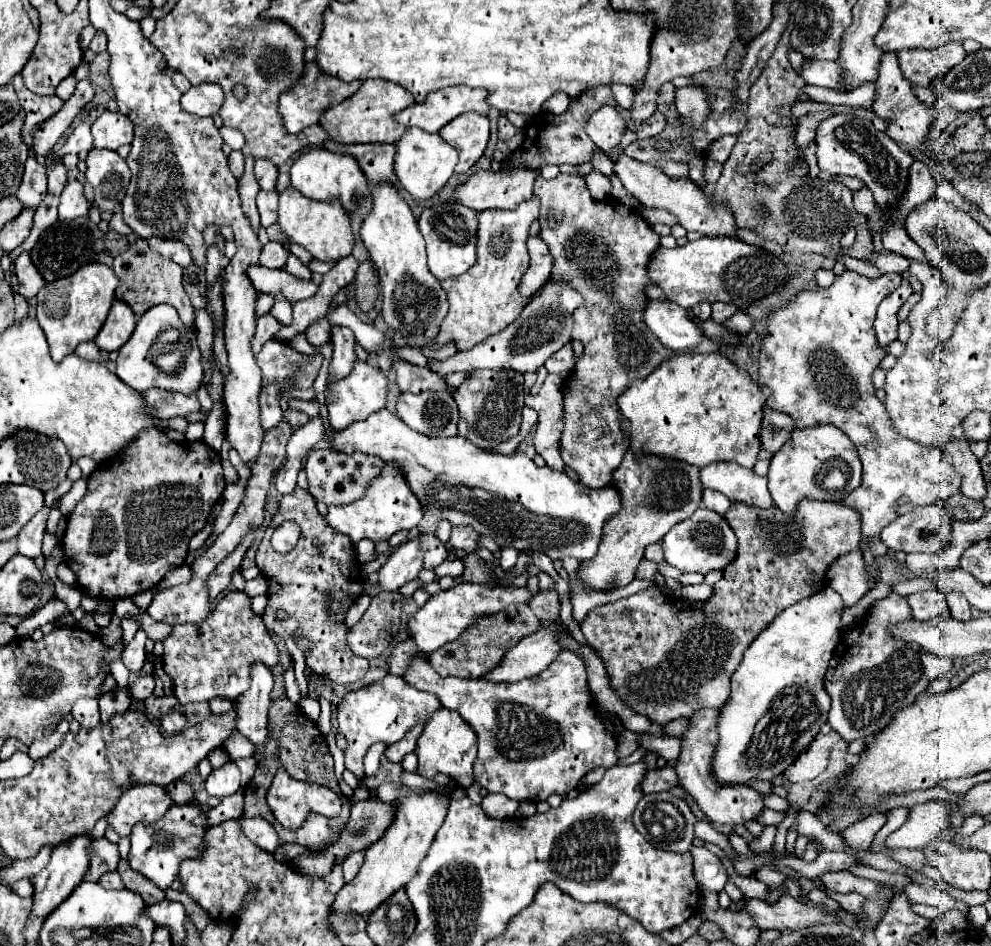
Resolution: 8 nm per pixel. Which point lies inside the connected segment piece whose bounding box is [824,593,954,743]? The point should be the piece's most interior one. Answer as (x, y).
(873, 677)

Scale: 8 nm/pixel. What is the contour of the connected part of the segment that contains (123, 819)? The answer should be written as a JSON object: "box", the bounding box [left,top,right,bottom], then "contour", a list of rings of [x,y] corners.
{"box":[110,785,172,837],"contour":[[[136,785],[128,789],[116,807],[110,811],[110,827],[118,831],[120,837],[128,837],[136,823],[152,825],[156,823],[168,809],[172,807],[172,799],[166,787],[158,785]]]}

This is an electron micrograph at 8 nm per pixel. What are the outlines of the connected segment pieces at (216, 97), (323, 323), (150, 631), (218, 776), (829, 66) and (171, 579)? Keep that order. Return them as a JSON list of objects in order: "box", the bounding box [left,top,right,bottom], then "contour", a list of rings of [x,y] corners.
[{"box":[180,83,224,117],"contour":[[[204,83],[186,91],[180,101],[188,113],[194,113],[198,117],[212,117],[224,103],[224,91],[216,83]]]},{"box":[306,317,331,347],"contour":[[[323,317],[320,321],[316,321],[314,325],[310,325],[306,329],[306,339],[310,345],[320,347],[327,344],[331,340],[331,325],[327,317]]]},{"box":[138,613,172,641],"contour":[[[140,613],[140,615],[138,615],[138,623],[140,623],[140,627],[146,631],[146,635],[148,635],[152,641],[164,641],[164,639],[170,635],[170,631],[172,631],[172,625],[168,625],[168,623],[158,623],[158,621],[150,619],[148,613]]]},{"box":[206,761,240,797],"contour":[[[228,761],[226,765],[222,765],[220,769],[214,769],[208,779],[206,779],[206,791],[212,795],[212,797],[228,797],[228,795],[234,795],[240,787],[240,771],[236,767],[234,761]]]},{"box":[800,61,842,89],"contour":[[[806,61],[800,77],[808,85],[834,89],[838,87],[838,79],[842,79],[842,69],[836,65],[836,61]]]},{"box":[158,565,192,589],"contour":[[[180,565],[172,571],[168,571],[162,581],[158,583],[158,589],[170,589],[174,585],[180,585],[180,583],[186,583],[188,579],[192,579],[192,573],[190,573],[190,567],[188,565]]]}]

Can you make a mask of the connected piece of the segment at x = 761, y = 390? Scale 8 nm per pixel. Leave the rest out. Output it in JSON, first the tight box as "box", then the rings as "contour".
{"box":[618,353,768,469],"contour":[[[712,353],[712,355],[674,355],[670,359],[666,359],[654,373],[650,373],[646,379],[642,381],[634,381],[632,387],[622,393],[618,397],[618,409],[620,409],[620,415],[622,415],[622,429],[624,433],[628,435],[628,449],[634,453],[634,459],[642,457],[642,455],[656,455],[656,457],[668,457],[668,459],[678,459],[678,461],[686,461],[690,465],[696,465],[696,467],[706,467],[710,463],[718,463],[718,461],[732,461],[732,463],[738,463],[742,467],[748,467],[752,469],[756,459],[758,459],[758,453],[760,453],[760,439],[758,439],[758,431],[760,431],[760,423],[762,423],[762,409],[764,409],[764,401],[766,401],[766,395],[768,395],[768,389],[754,383],[746,371],[738,369],[732,361],[728,361],[726,357],[718,355],[718,353]]]}

